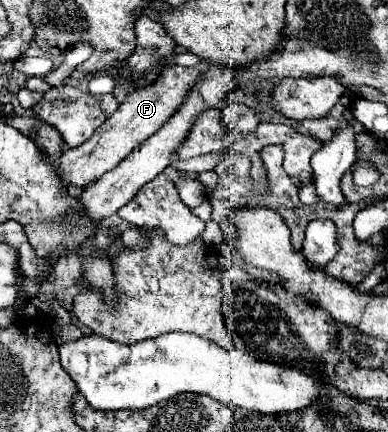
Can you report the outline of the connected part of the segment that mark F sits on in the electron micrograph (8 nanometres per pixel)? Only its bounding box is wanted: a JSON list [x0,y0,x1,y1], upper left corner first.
[57,65,199,191]

